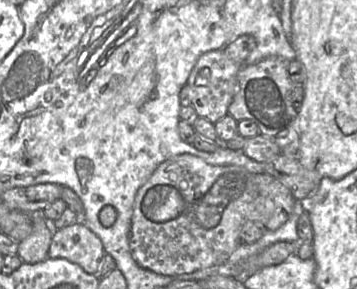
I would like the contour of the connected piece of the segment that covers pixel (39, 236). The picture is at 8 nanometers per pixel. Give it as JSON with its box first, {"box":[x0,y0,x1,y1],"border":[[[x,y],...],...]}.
{"box":[17,211,53,264],"border":[[[35,211],[32,217],[32,232],[24,240],[18,242],[17,256],[23,263],[35,264],[48,257],[48,250],[53,235],[52,224],[42,211]]]}

